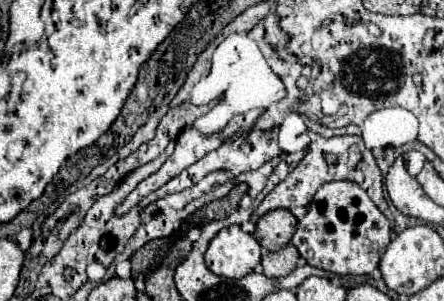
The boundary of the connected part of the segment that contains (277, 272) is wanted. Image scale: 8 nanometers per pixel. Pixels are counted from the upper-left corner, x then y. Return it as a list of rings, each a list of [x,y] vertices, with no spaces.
[[[288,244],[288,246],[280,248],[278,252],[262,250],[262,268],[264,268],[264,274],[268,278],[288,276],[296,268],[298,258],[300,258],[300,254],[298,254],[294,244]]]

